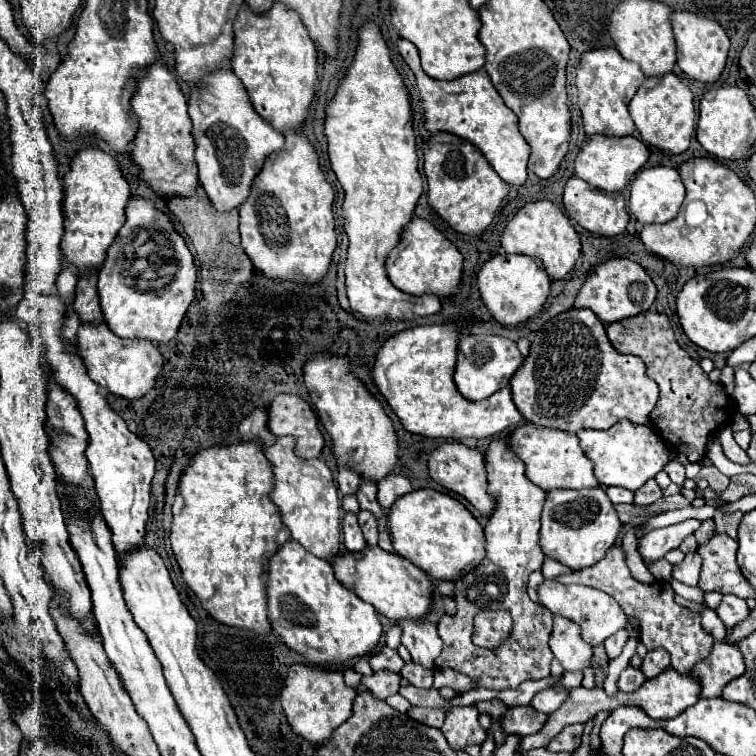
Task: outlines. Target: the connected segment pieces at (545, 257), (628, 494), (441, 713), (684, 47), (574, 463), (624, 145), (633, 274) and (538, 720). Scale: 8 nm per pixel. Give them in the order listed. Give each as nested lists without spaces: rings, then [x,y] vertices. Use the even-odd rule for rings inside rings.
[[[539,200],[539,202],[525,204],[511,218],[511,222],[505,226],[501,246],[509,254],[527,254],[527,256],[539,258],[551,280],[565,278],[571,272],[571,268],[575,266],[575,262],[581,254],[579,234],[575,232],[569,218],[559,210],[559,206],[549,202],[549,200]]]
[[[609,486],[607,488],[607,496],[611,498],[613,504],[617,504],[617,502],[623,502],[623,504],[633,502],[633,492],[625,490],[625,488],[617,488],[617,486]]]
[[[413,706],[407,714],[413,720],[421,722],[421,724],[427,724],[427,726],[433,726],[433,728],[441,728],[447,712],[445,710],[435,710],[435,708],[419,708],[419,706]]]
[[[673,12],[671,24],[673,24],[673,34],[675,34],[675,44],[677,44],[677,66],[689,78],[699,80],[699,82],[719,80],[725,68],[727,50],[729,50],[729,38],[725,30],[715,20],[701,18],[691,12]]]
[[[521,424],[509,434],[509,444],[515,454],[525,462],[527,478],[545,492],[553,488],[581,490],[601,486],[593,474],[593,462],[579,448],[579,440],[575,434],[561,432],[555,428],[537,428],[533,424]]]
[[[589,136],[589,140],[581,146],[577,158],[575,158],[575,174],[583,178],[587,184],[601,188],[603,192],[621,192],[631,178],[645,166],[649,160],[649,148],[637,140],[635,136]]]
[[[611,258],[595,268],[595,272],[587,278],[581,292],[575,298],[575,308],[589,308],[597,314],[601,322],[619,322],[631,318],[635,314],[651,310],[657,296],[657,288],[645,268],[629,258]]]
[[[513,706],[513,708],[507,708],[499,724],[505,734],[527,736],[527,734],[539,732],[545,720],[547,720],[547,714],[535,712],[531,706]]]

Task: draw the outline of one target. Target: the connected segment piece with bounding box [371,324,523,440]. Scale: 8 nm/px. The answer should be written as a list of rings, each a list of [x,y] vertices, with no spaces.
[[[431,324],[403,330],[377,350],[371,378],[407,432],[453,440],[487,438],[515,428],[523,420],[511,400],[509,386],[479,402],[469,402],[459,394],[453,382],[459,338],[461,332],[457,328],[449,324]]]

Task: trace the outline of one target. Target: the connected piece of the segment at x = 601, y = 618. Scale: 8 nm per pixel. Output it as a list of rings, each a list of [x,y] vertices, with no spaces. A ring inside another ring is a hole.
[[[545,580],[543,584],[539,584],[539,600],[541,604],[551,610],[551,614],[555,616],[565,616],[573,622],[577,622],[581,626],[581,636],[585,642],[589,642],[591,646],[599,646],[603,644],[605,638],[609,638],[611,634],[615,634],[617,630],[623,630],[627,626],[627,614],[621,610],[621,606],[603,590],[597,588],[589,588],[583,584],[571,584],[565,586],[561,582],[553,582],[553,580]]]

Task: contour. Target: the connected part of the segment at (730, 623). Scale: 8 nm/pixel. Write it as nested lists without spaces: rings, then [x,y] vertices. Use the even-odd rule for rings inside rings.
[[[723,596],[721,604],[715,608],[715,612],[717,612],[717,616],[721,618],[721,622],[723,622],[727,628],[733,628],[733,626],[737,626],[741,620],[747,618],[749,608],[747,608],[745,600],[741,600],[741,598]]]

